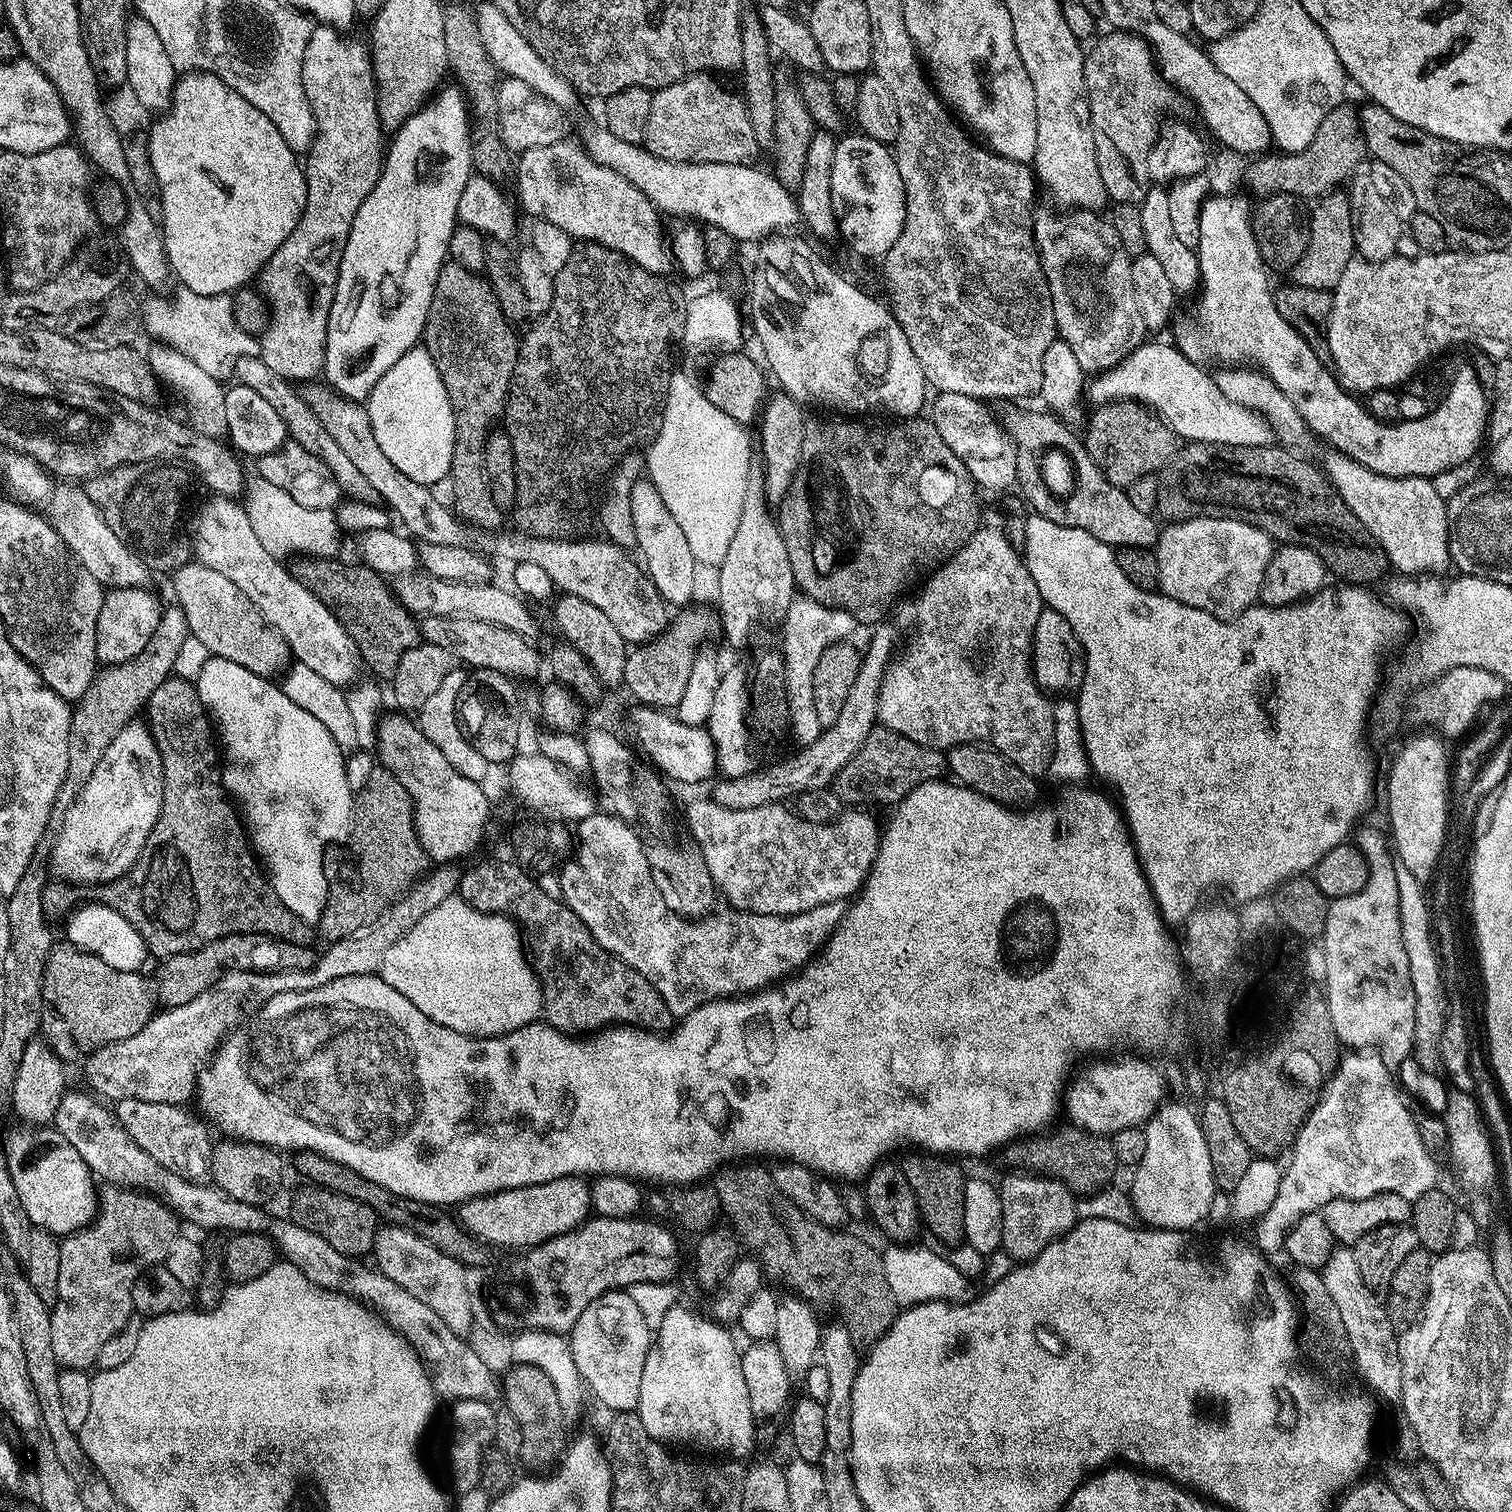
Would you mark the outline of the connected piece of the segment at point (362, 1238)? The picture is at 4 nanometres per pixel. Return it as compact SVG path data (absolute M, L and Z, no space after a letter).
M304 1186L304 1189L292 1200L290 1218L305 1230L312 1230L321 1238L326 1238L339 1253L349 1257L364 1258L372 1252L378 1217L370 1206L362 1206L362 1202L354 1202L354 1198L346 1198L346 1194L334 1194L325 1188Z

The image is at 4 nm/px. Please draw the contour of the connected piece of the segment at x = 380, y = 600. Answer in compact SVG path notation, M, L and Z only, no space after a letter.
M314 556L300 558L290 571L316 595L325 606L335 611L344 623L345 630L355 642L360 659L376 676L391 678L406 650L421 643L417 617L409 612L395 595L390 594L390 584L380 573L363 562L339 564L339 559Z

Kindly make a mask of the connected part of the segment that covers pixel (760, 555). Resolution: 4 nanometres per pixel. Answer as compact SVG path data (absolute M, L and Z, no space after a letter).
M754 462L746 474L746 494L742 498L738 530L734 530L734 538L730 538L730 550L726 550L726 558L718 564L718 616L722 621L725 638L736 648L742 647L751 638L756 624L771 616L783 617L798 592L794 570L790 570L790 554L786 554L786 542L780 533L773 509L771 512L768 507L770 501L764 493L764 469Z

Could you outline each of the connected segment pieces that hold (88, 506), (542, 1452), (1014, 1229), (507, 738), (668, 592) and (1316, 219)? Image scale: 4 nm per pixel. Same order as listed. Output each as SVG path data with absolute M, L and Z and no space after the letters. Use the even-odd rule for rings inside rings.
M68 486L68 489L60 496L60 513L54 516L54 523L58 534L66 542L66 546L74 555L80 559L82 566L98 578L98 582L104 585L105 589L113 588L142 588L149 582L148 568L139 560L133 549L129 548L124 541L106 526L106 518L90 502L87 491L80 492L76 486ZM137 556L137 557L136 557Z
M512 1364L509 1369L509 1372L502 1376L502 1404L510 1410L510 1414L514 1414L518 1426L522 1426L519 1463L524 1463L528 1470L551 1469L566 1447L566 1417L562 1402L558 1402L558 1390L554 1390L554 1382L550 1382L549 1376L542 1374L538 1366Z
M1015 1170L1007 1174L998 1184L1002 1198L1002 1248L1013 1256L1013 1261L1027 1262L1078 1223L1077 1197L1061 1180L1051 1180L1049 1176Z
M478 668L468 672L468 681L458 697L460 727L471 740L474 750L486 758L489 765L507 765L517 755L520 744L520 696L511 679L501 672Z
M641 478L634 484L630 492L630 513L634 520L635 547L640 550L639 559L644 571L662 594L665 604L687 605L696 588L698 552L694 545L686 542L686 533L682 531L682 526L678 526L674 514L670 514L670 506L662 502L662 494L658 494L651 479Z
M1344 190L1330 191L1311 205L1312 217L1306 220L1308 245L1300 261L1290 269L1291 283L1327 292L1336 287L1338 278L1357 255L1352 202L1347 191L1340 191Z

